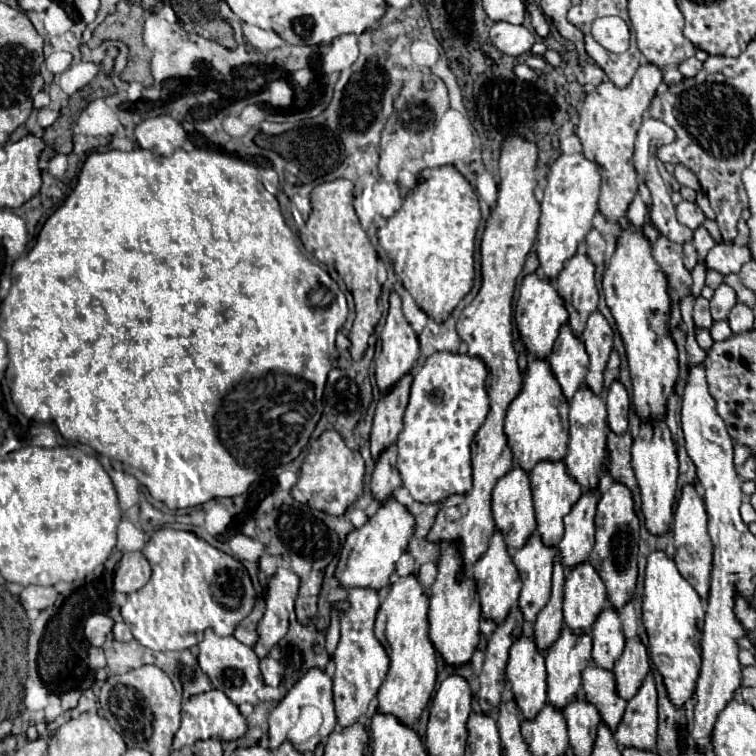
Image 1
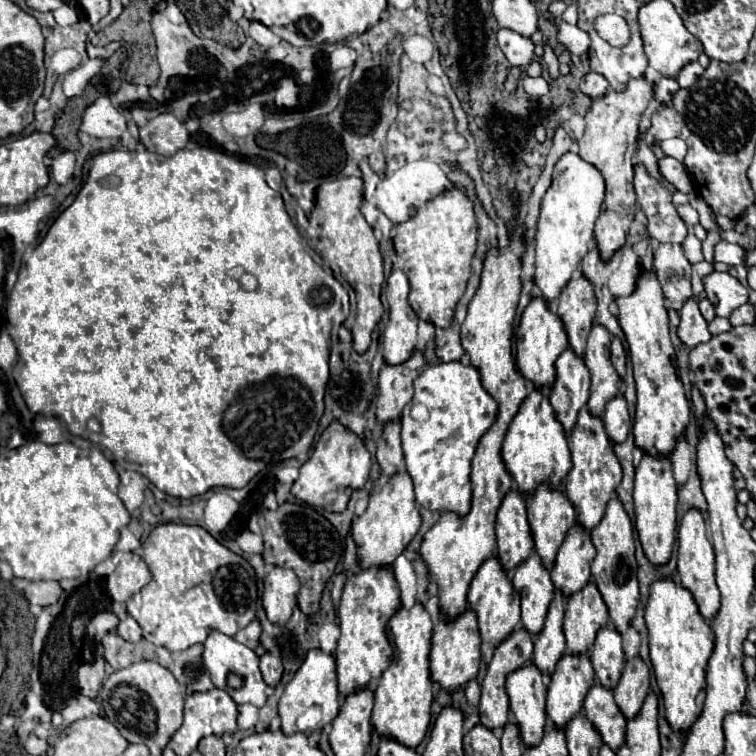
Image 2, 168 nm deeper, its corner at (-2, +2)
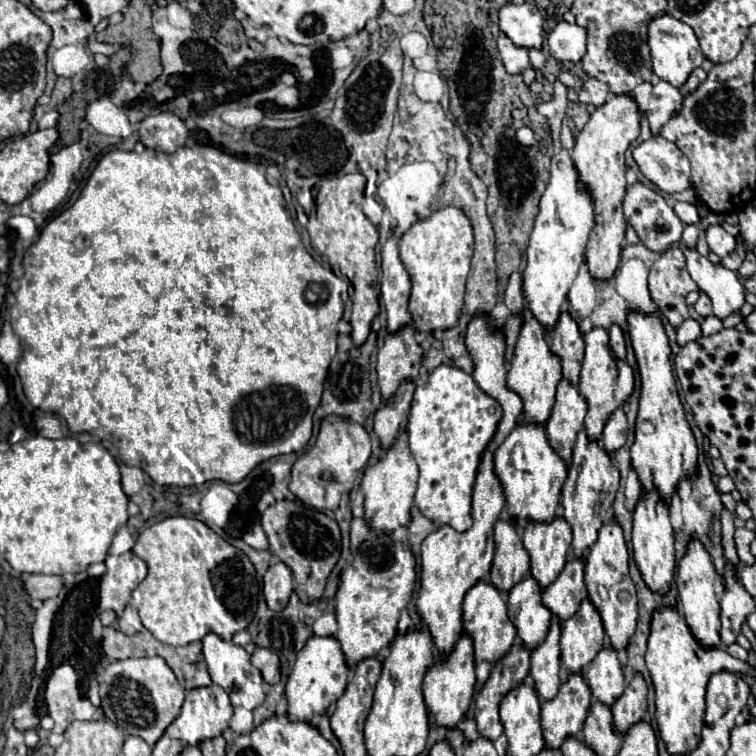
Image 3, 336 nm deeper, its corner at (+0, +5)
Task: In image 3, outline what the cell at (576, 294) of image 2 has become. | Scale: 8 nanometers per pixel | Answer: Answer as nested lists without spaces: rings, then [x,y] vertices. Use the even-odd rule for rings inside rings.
[[[564,310],[554,324],[554,332],[550,336],[550,348],[562,358],[562,372],[572,384],[578,384],[578,374],[584,360],[584,336],[578,328],[578,322]]]

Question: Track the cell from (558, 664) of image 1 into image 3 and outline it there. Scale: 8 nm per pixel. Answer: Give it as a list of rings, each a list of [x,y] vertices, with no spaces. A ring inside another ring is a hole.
[[[570,674],[556,698],[542,702],[542,732],[550,748],[558,748],[566,736],[578,734],[592,704],[592,692],[582,674]]]

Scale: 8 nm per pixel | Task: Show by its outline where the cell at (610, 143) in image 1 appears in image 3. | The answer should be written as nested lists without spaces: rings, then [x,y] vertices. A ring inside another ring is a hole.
[[[620,94],[612,96],[608,102],[604,102],[590,114],[590,120],[576,136],[576,146],[572,150],[572,160],[578,168],[580,180],[588,186],[596,202],[594,206],[596,226],[590,232],[586,260],[590,274],[598,280],[608,280],[614,276],[620,264],[622,246],[626,244],[626,218],[622,212],[622,200],[626,194],[625,152],[638,138],[638,134],[640,134],[638,104],[632,94]]]

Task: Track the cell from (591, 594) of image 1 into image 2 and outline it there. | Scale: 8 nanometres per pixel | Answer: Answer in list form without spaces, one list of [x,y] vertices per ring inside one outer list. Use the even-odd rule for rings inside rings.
[[[594,583],[574,593],[566,603],[564,635],[572,655],[584,655],[592,649],[596,633],[608,625],[608,607]]]

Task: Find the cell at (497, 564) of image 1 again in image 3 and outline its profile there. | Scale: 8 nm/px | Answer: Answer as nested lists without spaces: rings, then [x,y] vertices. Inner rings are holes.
[[[480,580],[466,592],[462,608],[464,608],[464,616],[462,616],[464,630],[472,636],[476,662],[488,660],[494,664],[494,660],[498,660],[498,656],[502,656],[502,652],[506,652],[506,648],[510,648],[510,644],[514,644],[516,638],[516,626],[508,618],[508,608],[502,592],[494,584]]]

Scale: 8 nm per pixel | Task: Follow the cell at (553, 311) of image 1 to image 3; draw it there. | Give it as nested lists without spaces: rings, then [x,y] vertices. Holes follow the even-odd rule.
[[[528,318],[522,324],[514,358],[508,370],[508,388],[514,390],[524,402],[524,422],[546,422],[554,406],[556,386],[562,380],[562,360],[554,354],[546,340],[546,330],[536,318]]]

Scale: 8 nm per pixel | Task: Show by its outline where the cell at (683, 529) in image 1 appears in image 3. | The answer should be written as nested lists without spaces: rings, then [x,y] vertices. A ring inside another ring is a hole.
[[[692,538],[688,542],[686,554],[678,562],[678,572],[676,572],[676,586],[678,586],[678,598],[682,604],[682,612],[686,618],[686,624],[690,624],[690,630],[702,644],[718,644],[718,624],[720,624],[720,604],[716,600],[714,592],[714,578],[716,578],[716,568],[712,564],[712,558],[704,544],[698,538]]]

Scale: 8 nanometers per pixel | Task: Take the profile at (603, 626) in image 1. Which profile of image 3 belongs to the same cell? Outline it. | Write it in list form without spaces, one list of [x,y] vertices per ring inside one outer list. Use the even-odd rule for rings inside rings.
[[[604,646],[586,668],[586,680],[596,700],[612,706],[624,692],[624,672],[612,646]]]

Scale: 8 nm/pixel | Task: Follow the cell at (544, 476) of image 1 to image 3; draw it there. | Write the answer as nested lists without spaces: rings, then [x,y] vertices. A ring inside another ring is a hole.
[[[556,516],[552,522],[532,520],[526,524],[522,540],[530,554],[530,574],[546,588],[556,580],[568,560],[572,528],[562,516]]]

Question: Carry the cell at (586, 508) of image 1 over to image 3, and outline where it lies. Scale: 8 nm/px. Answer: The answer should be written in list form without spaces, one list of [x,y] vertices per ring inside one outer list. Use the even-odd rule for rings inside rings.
[[[570,558],[560,572],[560,576],[544,588],[542,602],[556,614],[560,620],[570,618],[578,604],[588,596],[586,584],[584,584],[584,560],[582,558]]]

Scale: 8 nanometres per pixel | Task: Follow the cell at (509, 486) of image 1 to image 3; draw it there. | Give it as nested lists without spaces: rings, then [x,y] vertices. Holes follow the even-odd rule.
[[[512,518],[496,522],[494,540],[496,540],[496,552],[490,580],[498,590],[508,592],[514,584],[518,584],[528,576],[530,556],[522,544],[520,532]]]

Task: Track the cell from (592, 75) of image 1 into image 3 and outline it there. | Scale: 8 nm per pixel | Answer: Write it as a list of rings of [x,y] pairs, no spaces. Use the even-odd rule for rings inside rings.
[[[588,78],[582,82],[578,96],[580,96],[580,102],[584,102],[584,104],[602,106],[608,98],[608,86],[596,78]]]

